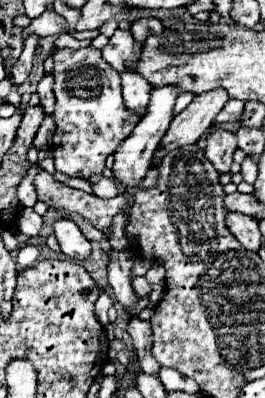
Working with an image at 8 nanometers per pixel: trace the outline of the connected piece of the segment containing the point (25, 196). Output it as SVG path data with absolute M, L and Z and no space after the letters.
M31 166L31 170L29 170L27 178L23 178L23 182L19 184L17 196L19 196L19 200L21 200L21 204L23 204L23 206L33 208L33 206L35 206L35 202L37 202L37 194L35 194L33 178L35 178L39 172L41 172L41 168L39 168L39 166Z

